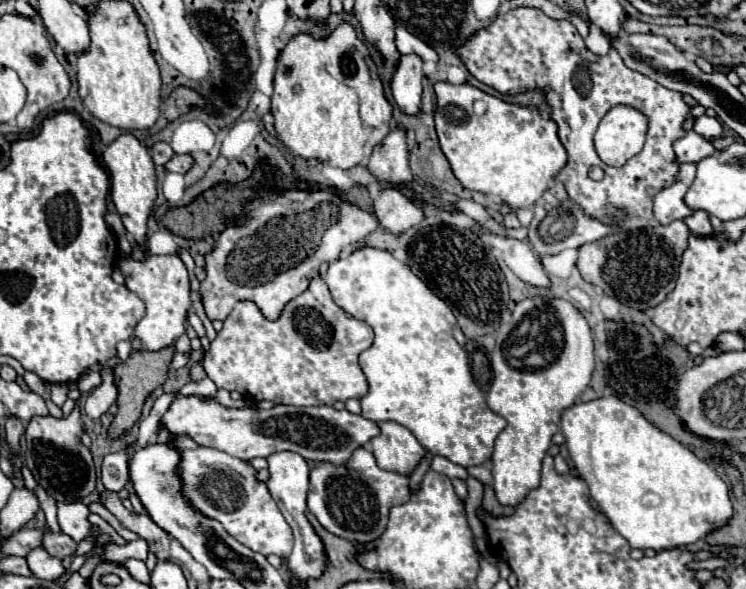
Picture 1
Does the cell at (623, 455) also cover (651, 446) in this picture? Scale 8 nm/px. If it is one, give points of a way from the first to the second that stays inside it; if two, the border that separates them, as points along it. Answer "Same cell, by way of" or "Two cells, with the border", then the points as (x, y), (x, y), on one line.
Same cell, by way of (639, 443)

